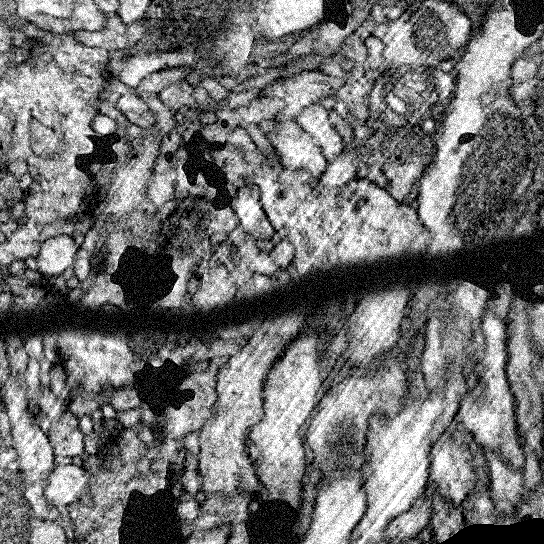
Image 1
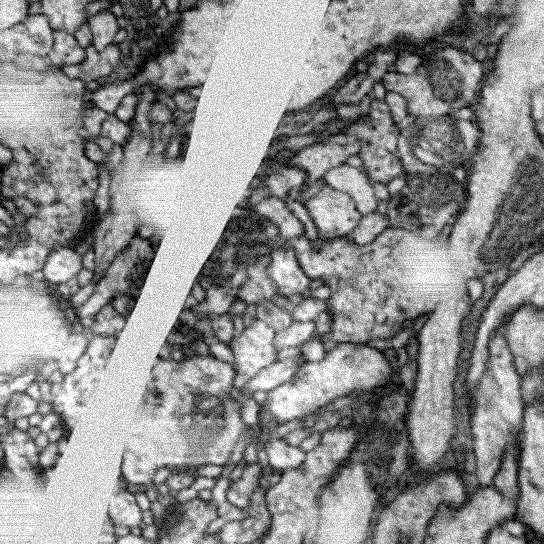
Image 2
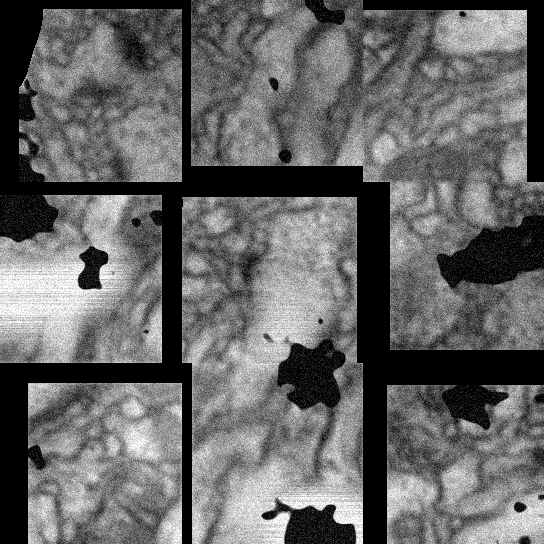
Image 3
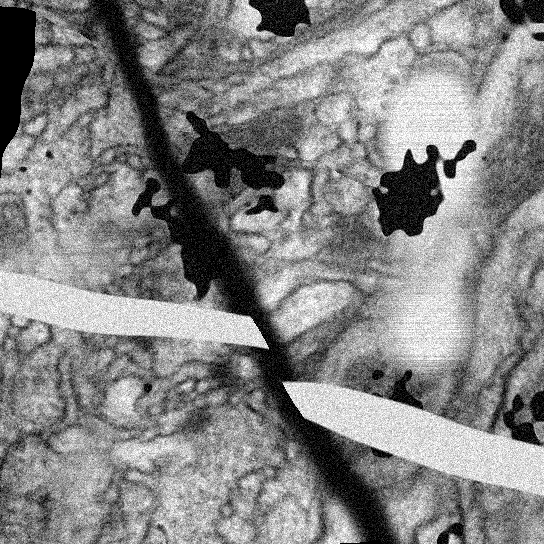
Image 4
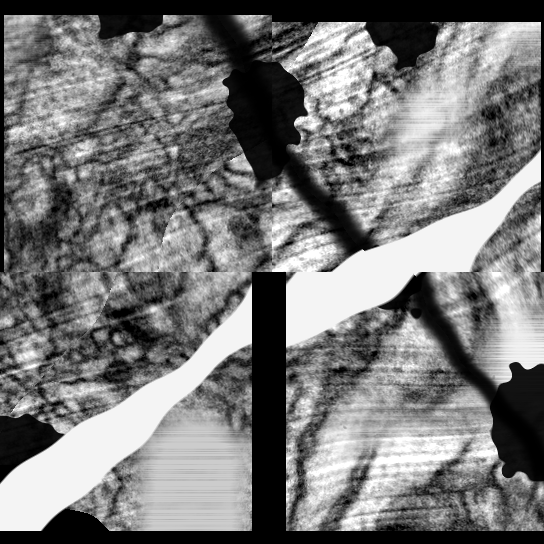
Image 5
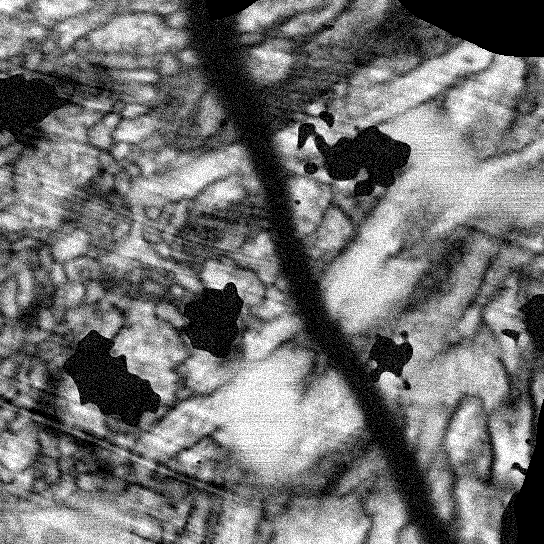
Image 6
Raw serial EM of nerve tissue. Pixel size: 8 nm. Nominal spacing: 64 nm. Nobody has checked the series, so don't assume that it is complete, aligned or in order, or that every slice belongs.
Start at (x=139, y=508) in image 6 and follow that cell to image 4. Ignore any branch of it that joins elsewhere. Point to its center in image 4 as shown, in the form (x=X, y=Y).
(x=256, y=401)

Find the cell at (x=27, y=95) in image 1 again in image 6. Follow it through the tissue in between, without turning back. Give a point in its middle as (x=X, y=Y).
(x=62, y=164)

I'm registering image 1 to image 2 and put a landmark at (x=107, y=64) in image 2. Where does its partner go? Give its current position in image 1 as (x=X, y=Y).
(x=134, y=38)

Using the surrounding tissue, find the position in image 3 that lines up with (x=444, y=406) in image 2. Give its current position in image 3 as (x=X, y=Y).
(x=267, y=373)

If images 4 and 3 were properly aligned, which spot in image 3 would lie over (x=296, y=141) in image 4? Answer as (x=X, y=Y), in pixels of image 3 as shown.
(x=499, y=166)

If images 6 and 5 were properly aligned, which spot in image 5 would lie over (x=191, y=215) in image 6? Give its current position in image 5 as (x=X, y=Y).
(x=216, y=118)

